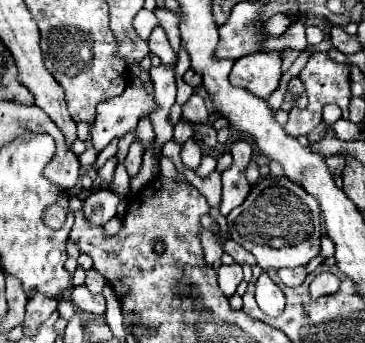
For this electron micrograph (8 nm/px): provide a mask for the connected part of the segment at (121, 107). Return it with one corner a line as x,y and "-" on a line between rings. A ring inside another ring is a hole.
132,76
124,94
102,102
96,108
96,122
92,124
92,146
100,152
108,146
110,140
122,138
132,132
140,118
150,116
156,110
154,98
146,92
144,82
138,76

